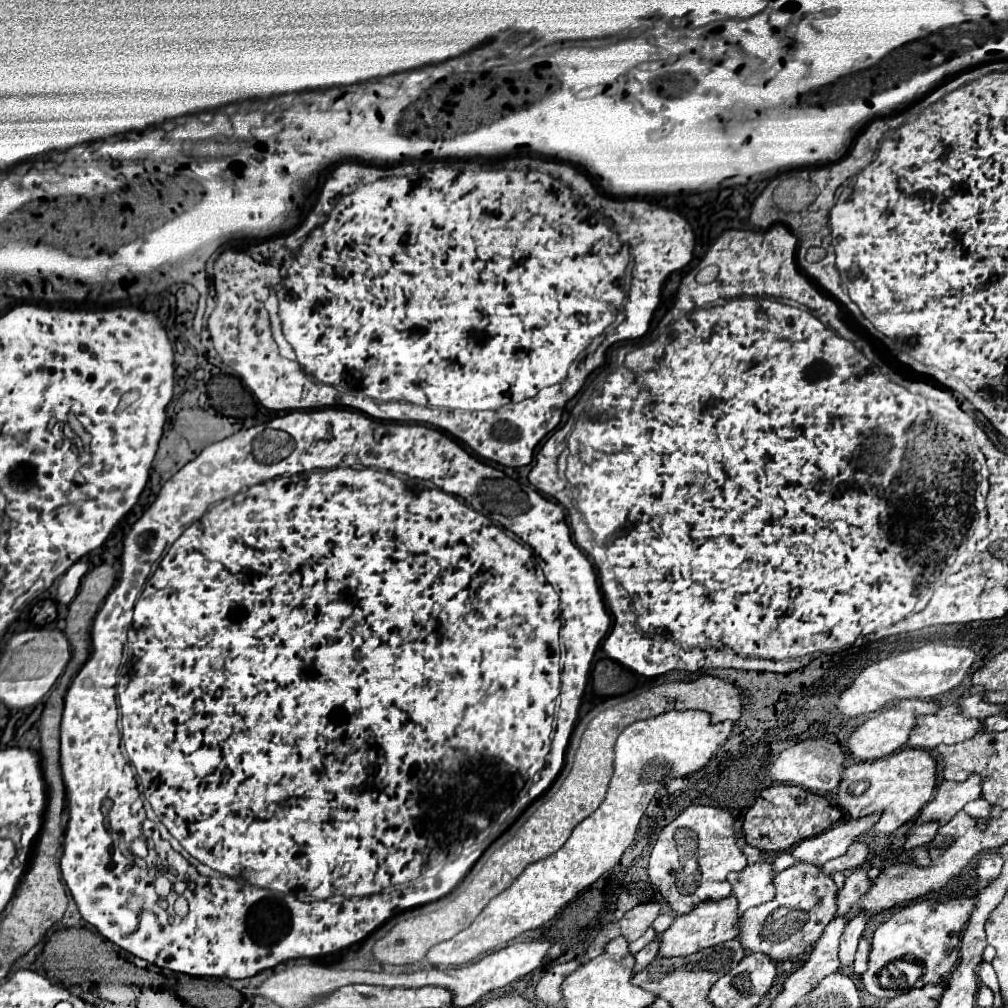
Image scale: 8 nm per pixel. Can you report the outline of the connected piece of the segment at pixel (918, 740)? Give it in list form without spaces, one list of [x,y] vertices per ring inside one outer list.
[[[942,706],[938,714],[918,718],[918,724],[910,732],[910,746],[934,750],[940,744],[956,744],[970,740],[982,730],[984,722],[962,716],[958,706]]]

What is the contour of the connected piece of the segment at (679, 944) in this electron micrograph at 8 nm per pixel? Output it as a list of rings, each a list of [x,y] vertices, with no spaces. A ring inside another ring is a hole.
[[[734,894],[718,902],[702,902],[692,912],[678,916],[670,930],[656,936],[656,940],[662,942],[660,956],[688,956],[698,950],[734,940],[738,936],[738,922],[740,914],[738,914],[738,900],[734,898]]]

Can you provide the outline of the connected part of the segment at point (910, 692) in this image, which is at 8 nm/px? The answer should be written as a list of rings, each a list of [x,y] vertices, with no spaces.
[[[928,642],[922,648],[902,652],[898,656],[886,658],[862,670],[852,682],[852,686],[840,694],[838,710],[844,716],[860,716],[860,714],[882,710],[896,700],[906,700],[906,698],[932,700],[944,692],[958,688],[962,680],[968,676],[976,658],[978,654],[966,646],[948,646],[940,642]]]

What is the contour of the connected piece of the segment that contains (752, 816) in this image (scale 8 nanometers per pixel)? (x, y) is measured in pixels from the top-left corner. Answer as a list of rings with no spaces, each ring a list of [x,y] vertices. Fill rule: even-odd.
[[[778,784],[778,786],[770,786],[768,790],[760,794],[754,806],[746,812],[742,828],[744,828],[746,844],[756,846],[760,850],[786,852],[794,844],[822,834],[826,828],[830,828],[840,818],[842,818],[842,810],[832,806],[826,796],[808,792],[800,786]]]

